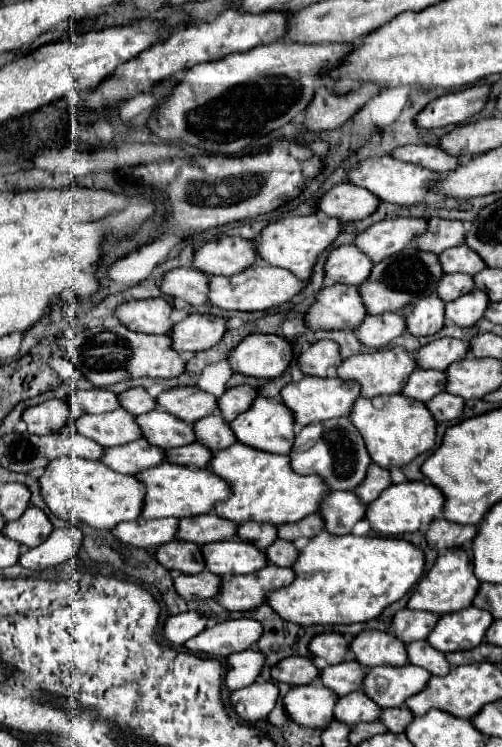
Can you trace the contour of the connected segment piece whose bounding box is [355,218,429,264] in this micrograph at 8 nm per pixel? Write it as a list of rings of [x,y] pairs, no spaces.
[[[387,218],[373,224],[355,238],[355,246],[365,252],[375,264],[395,252],[401,252],[415,236],[427,230],[427,218]]]

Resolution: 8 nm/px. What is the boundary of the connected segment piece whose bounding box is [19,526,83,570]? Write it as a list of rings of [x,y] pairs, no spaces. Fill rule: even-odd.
[[[75,526],[63,528],[63,530],[55,528],[43,544],[25,550],[19,558],[19,564],[29,570],[43,570],[43,568],[59,566],[77,554],[81,540],[83,540],[83,534]]]

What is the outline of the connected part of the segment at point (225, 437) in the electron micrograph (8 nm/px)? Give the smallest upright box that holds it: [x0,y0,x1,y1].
[193,414,237,452]

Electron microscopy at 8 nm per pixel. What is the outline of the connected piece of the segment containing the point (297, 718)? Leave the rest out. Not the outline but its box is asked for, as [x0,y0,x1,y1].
[285,682,337,728]

